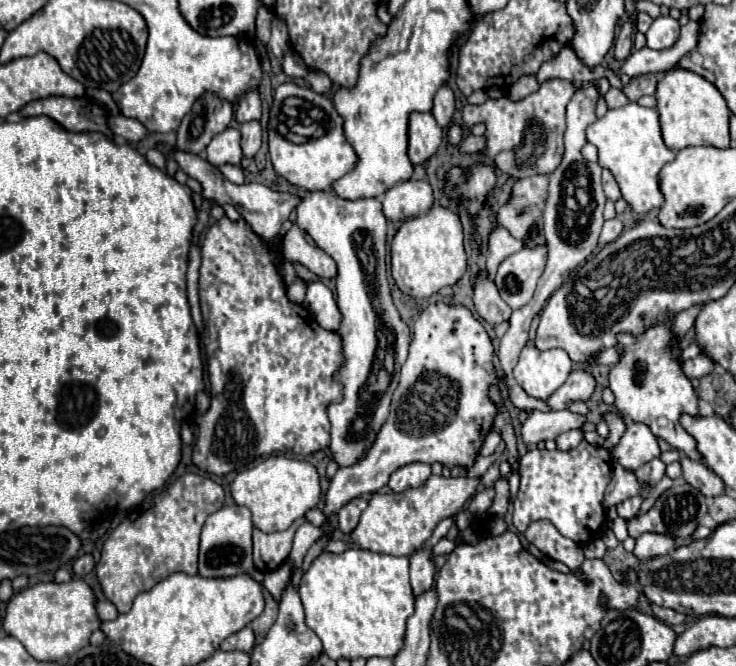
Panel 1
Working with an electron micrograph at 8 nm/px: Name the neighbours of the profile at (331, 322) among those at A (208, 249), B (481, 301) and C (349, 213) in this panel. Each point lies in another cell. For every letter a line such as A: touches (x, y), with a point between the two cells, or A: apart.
A: touches (316, 319)
B: apart
C: touches (339, 311)

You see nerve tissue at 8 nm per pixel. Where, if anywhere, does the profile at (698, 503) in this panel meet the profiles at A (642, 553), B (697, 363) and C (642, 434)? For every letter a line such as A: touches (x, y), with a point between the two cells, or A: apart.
A: touches (658, 532)
B: apart
C: apart

